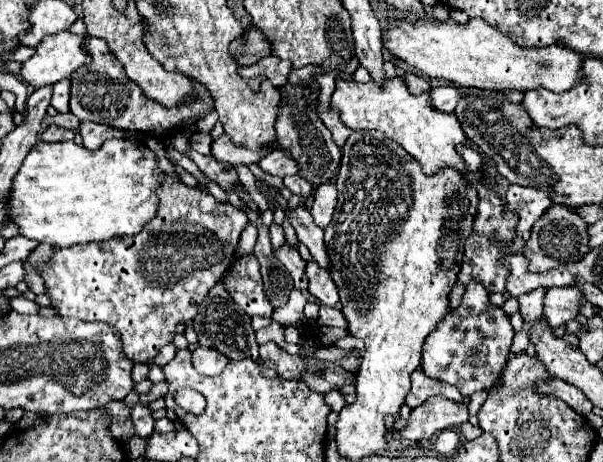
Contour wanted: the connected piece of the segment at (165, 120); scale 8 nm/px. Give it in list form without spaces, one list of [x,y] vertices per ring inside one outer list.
[[[86,36],[82,48],[92,58],[92,62],[88,66],[82,66],[80,70],[76,70],[76,74],[70,76],[70,110],[80,120],[106,124],[120,130],[134,130],[154,137],[167,134],[178,128],[182,122],[196,118],[198,114],[206,114],[214,110],[212,96],[204,90],[204,86],[198,86],[198,82],[192,82],[196,88],[192,102],[174,108],[160,106],[158,102],[146,98],[142,90],[126,76],[122,64],[114,58],[114,54],[108,50],[104,40]]]

